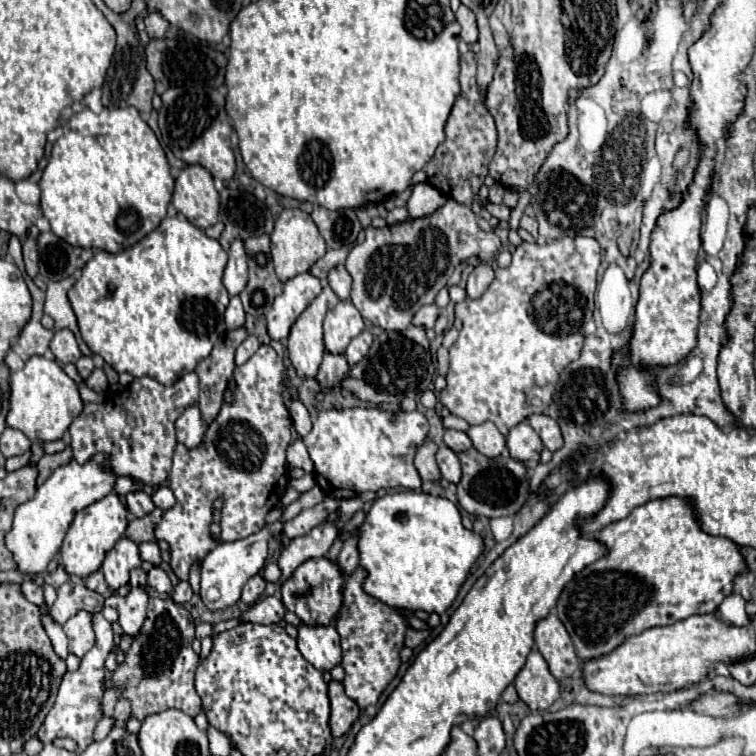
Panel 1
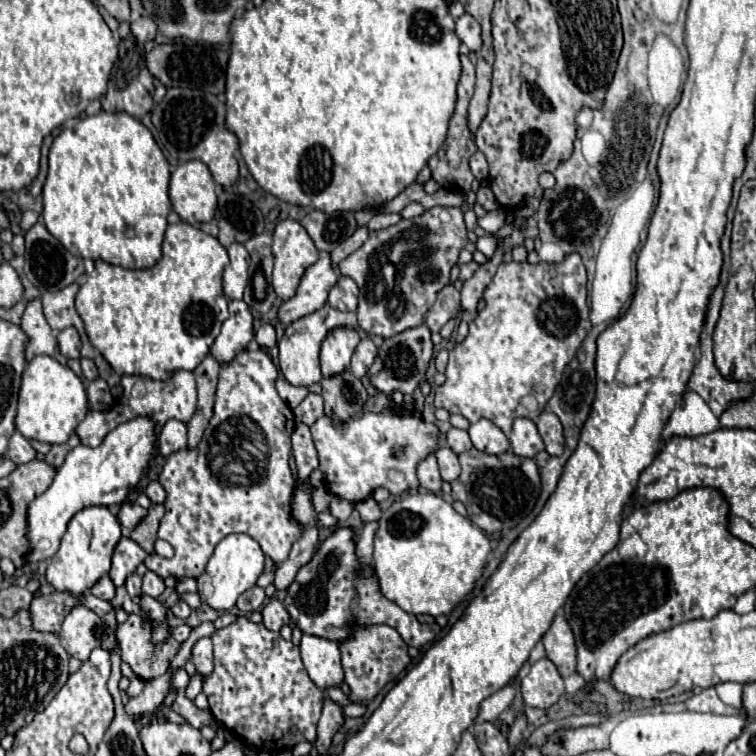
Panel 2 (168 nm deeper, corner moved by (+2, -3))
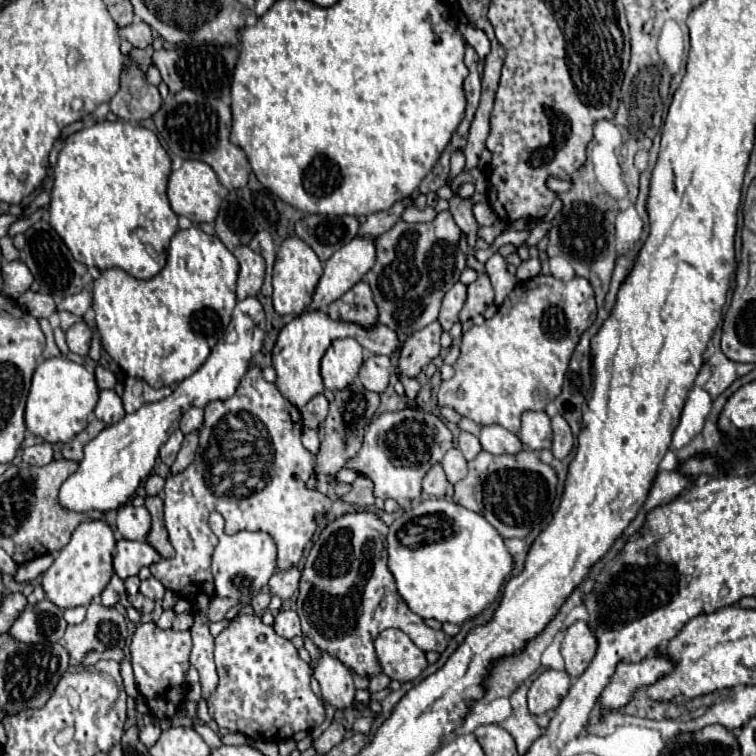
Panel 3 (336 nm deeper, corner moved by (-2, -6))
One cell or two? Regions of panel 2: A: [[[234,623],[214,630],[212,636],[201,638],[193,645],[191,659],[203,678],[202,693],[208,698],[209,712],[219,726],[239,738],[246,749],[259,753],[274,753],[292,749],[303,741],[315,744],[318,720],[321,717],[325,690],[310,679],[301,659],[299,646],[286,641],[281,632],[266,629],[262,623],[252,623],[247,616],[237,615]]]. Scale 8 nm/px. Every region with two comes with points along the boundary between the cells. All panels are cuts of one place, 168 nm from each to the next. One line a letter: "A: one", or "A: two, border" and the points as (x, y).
A: two, border (209, 637), (212, 644), (212, 670), (203, 678)

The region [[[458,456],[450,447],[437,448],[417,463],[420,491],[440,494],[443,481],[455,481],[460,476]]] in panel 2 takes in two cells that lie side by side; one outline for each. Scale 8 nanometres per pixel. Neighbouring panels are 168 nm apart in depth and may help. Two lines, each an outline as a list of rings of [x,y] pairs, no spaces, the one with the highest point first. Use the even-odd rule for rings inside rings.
[[[450,447],[437,448],[435,456],[443,481],[455,481],[460,476],[461,466],[458,456]]]
[[[435,452],[425,456],[417,463],[417,477],[420,491],[440,494],[442,488],[442,476],[438,468]]]

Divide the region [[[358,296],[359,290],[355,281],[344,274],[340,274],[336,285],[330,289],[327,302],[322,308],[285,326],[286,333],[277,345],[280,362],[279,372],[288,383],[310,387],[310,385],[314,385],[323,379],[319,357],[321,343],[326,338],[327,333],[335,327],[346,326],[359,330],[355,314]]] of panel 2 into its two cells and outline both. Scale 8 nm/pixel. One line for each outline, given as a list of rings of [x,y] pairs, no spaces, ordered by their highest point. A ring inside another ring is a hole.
[[[340,274],[336,285],[330,289],[327,302],[331,307],[342,312],[356,312],[359,290],[355,281]]]
[[[328,302],[316,311],[297,319],[285,326],[286,333],[277,343],[279,349],[280,375],[291,385],[310,387],[323,379],[320,365],[320,347],[331,329],[335,327],[352,327],[359,330],[355,312],[342,312],[331,307]]]

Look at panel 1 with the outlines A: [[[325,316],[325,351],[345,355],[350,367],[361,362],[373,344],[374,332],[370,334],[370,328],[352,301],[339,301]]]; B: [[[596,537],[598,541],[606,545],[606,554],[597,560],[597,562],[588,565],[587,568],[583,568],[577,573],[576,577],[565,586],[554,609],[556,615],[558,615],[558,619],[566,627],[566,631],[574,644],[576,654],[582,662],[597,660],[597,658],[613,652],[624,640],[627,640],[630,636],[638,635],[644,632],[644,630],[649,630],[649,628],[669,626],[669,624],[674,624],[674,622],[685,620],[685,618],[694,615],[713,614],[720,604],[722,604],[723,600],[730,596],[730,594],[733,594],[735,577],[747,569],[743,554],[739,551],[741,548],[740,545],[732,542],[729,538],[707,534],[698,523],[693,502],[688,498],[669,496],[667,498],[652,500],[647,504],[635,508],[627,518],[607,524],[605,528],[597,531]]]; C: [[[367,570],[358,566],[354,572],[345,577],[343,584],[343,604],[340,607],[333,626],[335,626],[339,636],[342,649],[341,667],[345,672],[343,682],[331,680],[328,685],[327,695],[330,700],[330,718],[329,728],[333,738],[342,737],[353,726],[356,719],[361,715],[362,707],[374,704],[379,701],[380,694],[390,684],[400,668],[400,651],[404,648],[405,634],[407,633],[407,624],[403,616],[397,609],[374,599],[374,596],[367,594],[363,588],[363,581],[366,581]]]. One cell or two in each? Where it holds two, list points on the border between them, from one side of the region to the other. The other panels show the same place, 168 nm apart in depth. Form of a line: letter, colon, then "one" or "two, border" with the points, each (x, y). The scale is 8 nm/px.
A: two, border (367, 327), (360, 331), (346, 345), (345, 354)
B: one
C: two, border (342, 683), (344, 691), (362, 706)

